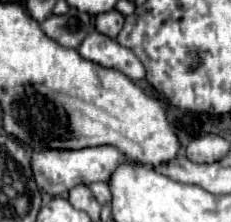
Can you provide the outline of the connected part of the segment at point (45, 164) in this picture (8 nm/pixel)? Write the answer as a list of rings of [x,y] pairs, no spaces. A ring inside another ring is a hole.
[[[107,145],[87,147],[79,151],[37,151],[33,155],[33,175],[35,175],[37,185],[55,197],[55,195],[67,193],[69,189],[81,183],[85,185],[95,183],[95,181],[109,183],[115,167],[123,163],[135,163],[135,161],[127,159],[127,155],[123,155],[117,147],[107,147]]]

